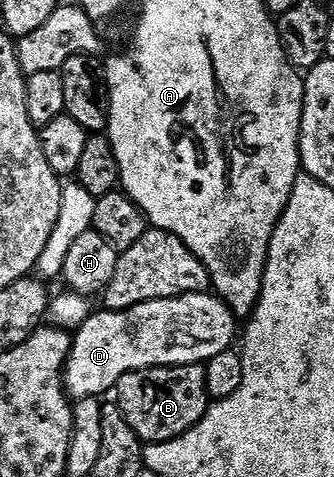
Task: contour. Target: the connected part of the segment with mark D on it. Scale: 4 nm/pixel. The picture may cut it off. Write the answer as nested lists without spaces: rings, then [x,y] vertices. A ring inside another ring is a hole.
[[[216,293],[184,294],[178,298],[151,300],[135,304],[126,310],[98,309],[90,313],[82,326],[73,334],[73,347],[65,365],[65,388],[70,399],[101,398],[116,387],[117,381],[136,370],[149,370],[152,366],[196,366],[210,362],[219,352],[227,352],[239,338],[239,319],[227,308]]]

